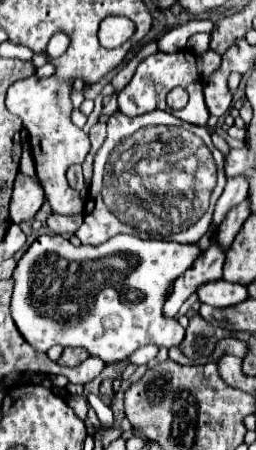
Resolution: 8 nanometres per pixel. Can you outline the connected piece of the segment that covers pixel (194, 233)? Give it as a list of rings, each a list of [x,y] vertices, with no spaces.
[[[214,147],[214,161],[216,161],[216,165],[218,165],[218,183],[216,183],[216,189],[214,189],[214,193],[212,193],[210,197],[210,204],[207,212],[187,230],[171,235],[171,240],[182,244],[192,244],[198,242],[198,240],[208,231],[216,201],[218,201],[218,197],[222,195],[224,185],[226,185],[226,175],[224,175],[224,169],[222,169],[224,155],[222,155],[216,147]]]

